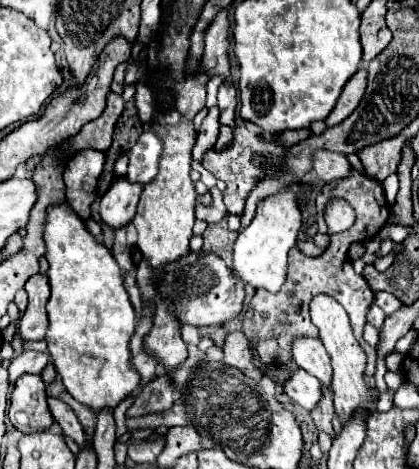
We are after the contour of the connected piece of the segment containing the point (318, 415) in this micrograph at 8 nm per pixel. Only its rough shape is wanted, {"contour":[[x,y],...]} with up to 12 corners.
{"contour":[[322,385],[322,399],[312,411],[314,425],[334,435],[332,393]]}

